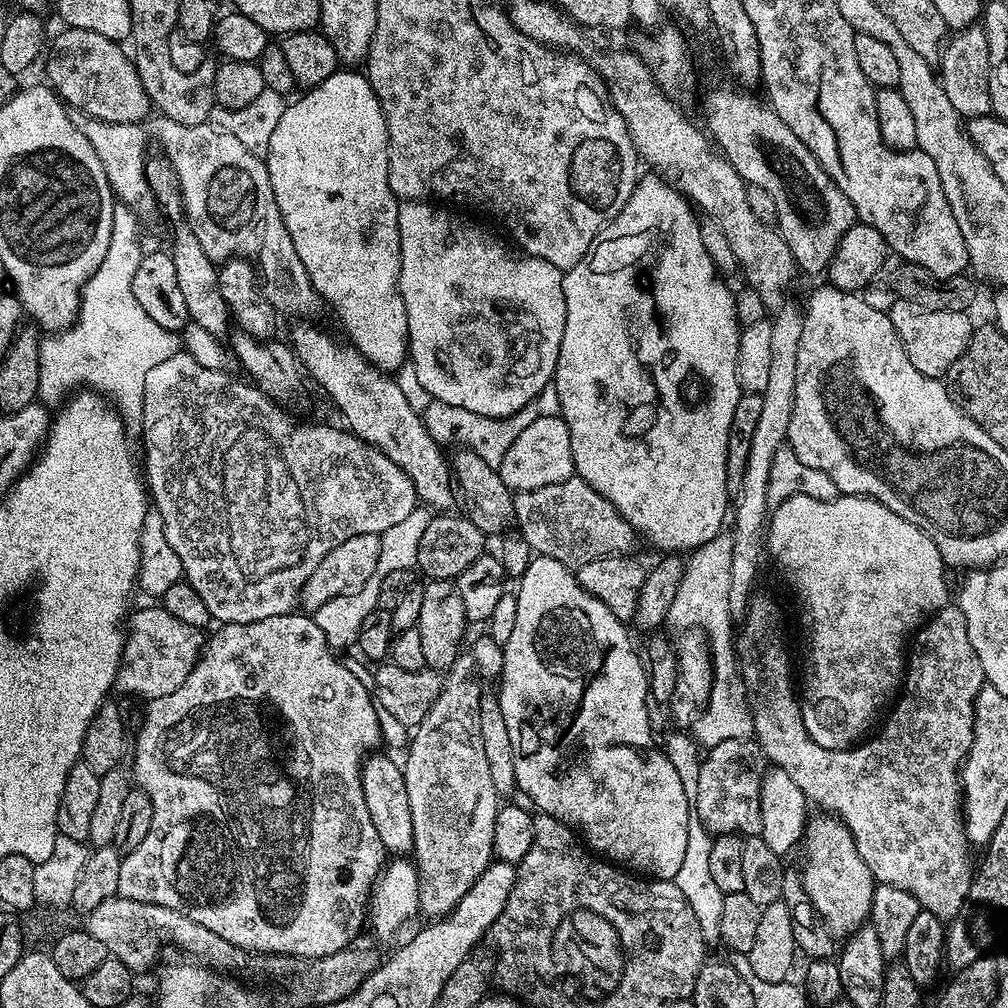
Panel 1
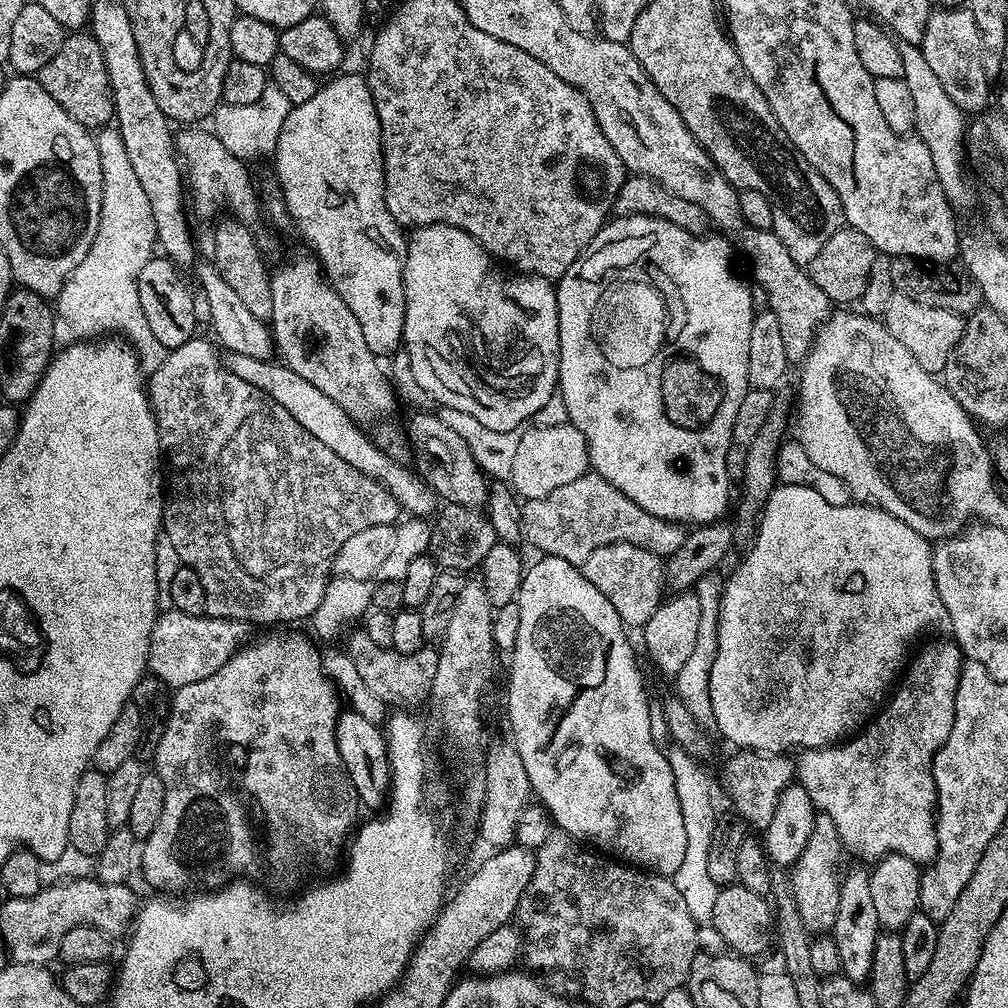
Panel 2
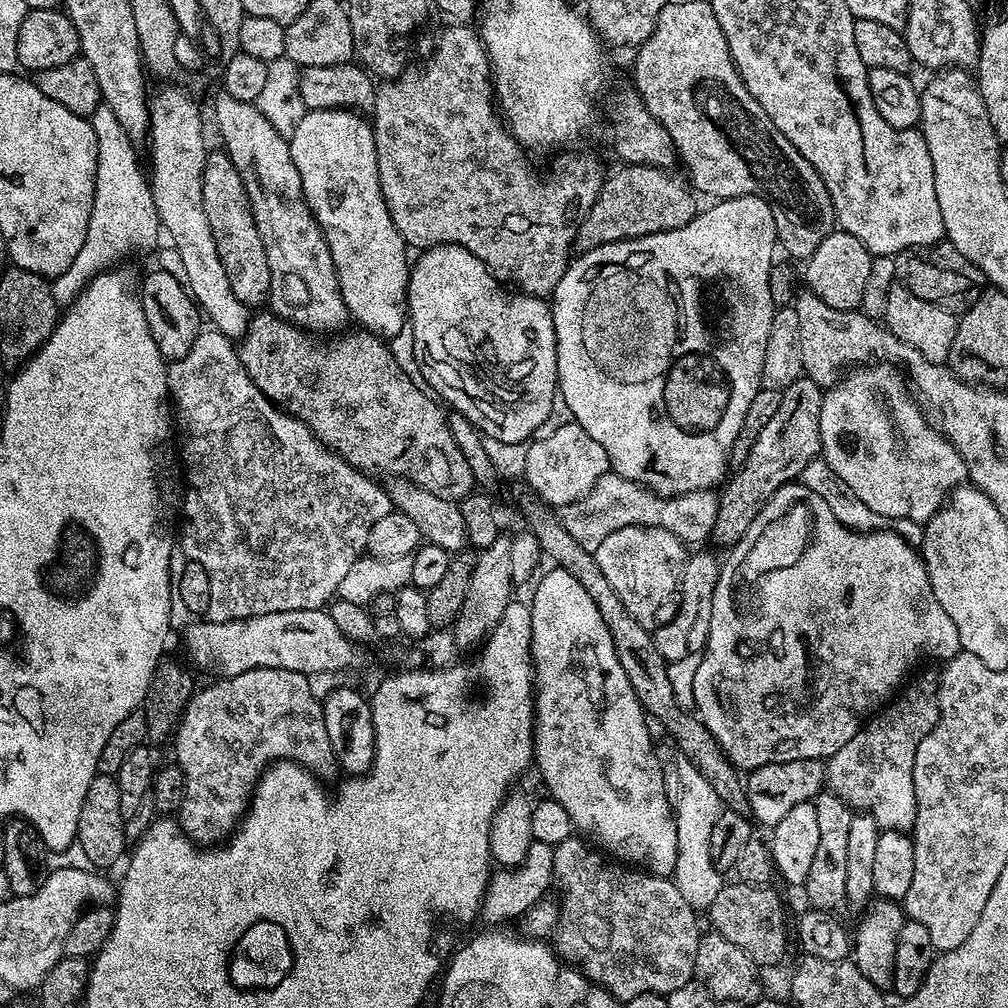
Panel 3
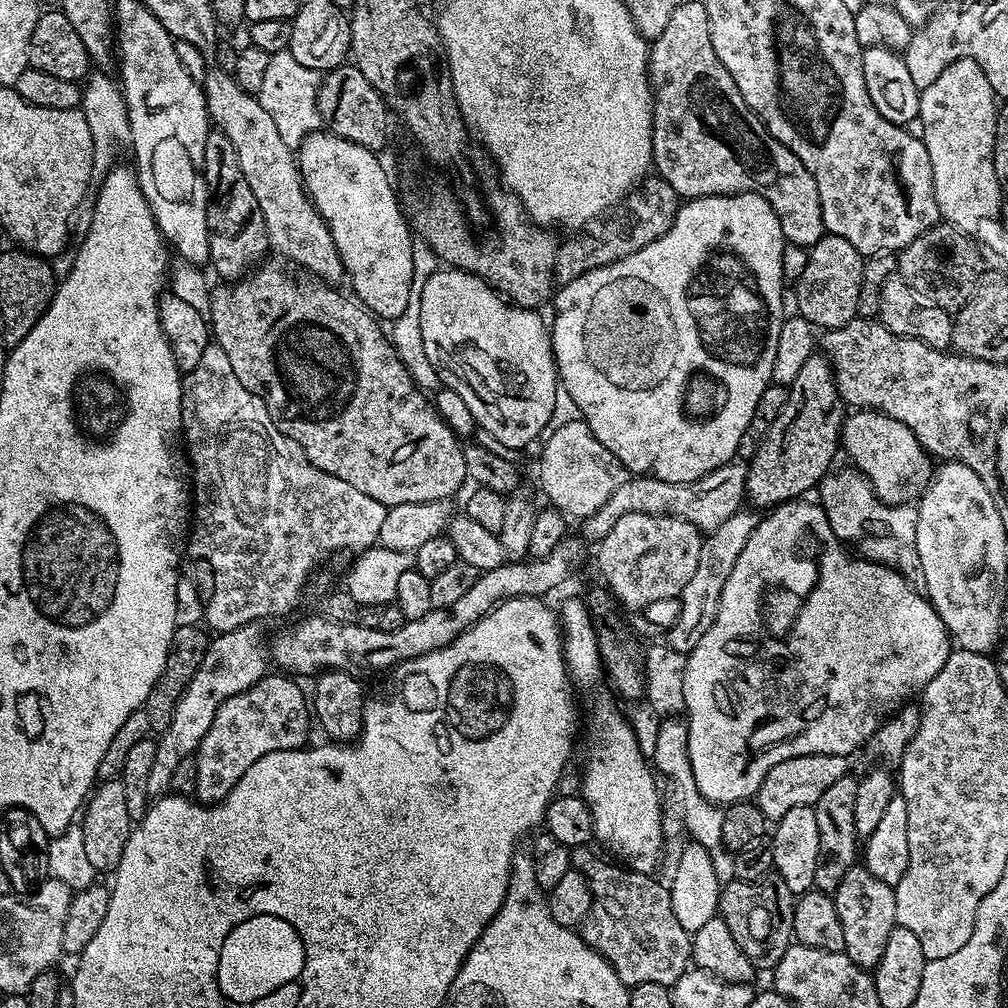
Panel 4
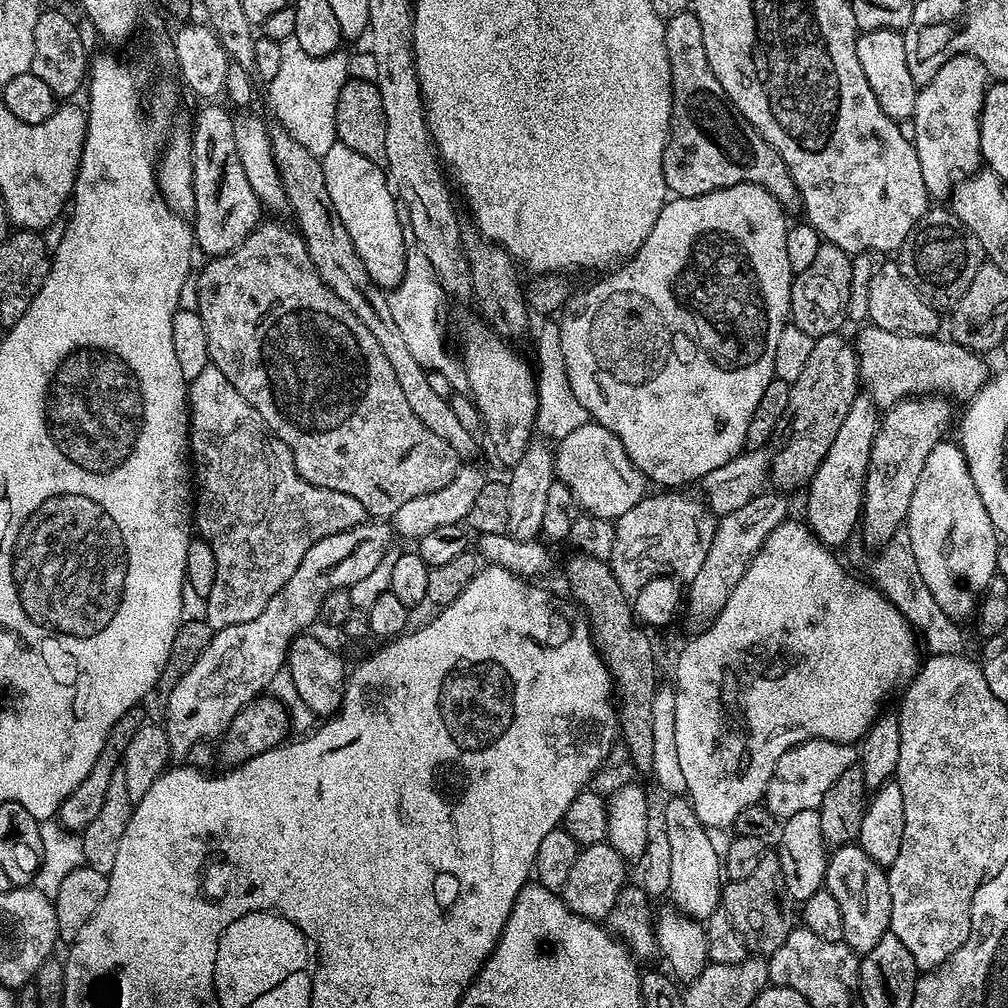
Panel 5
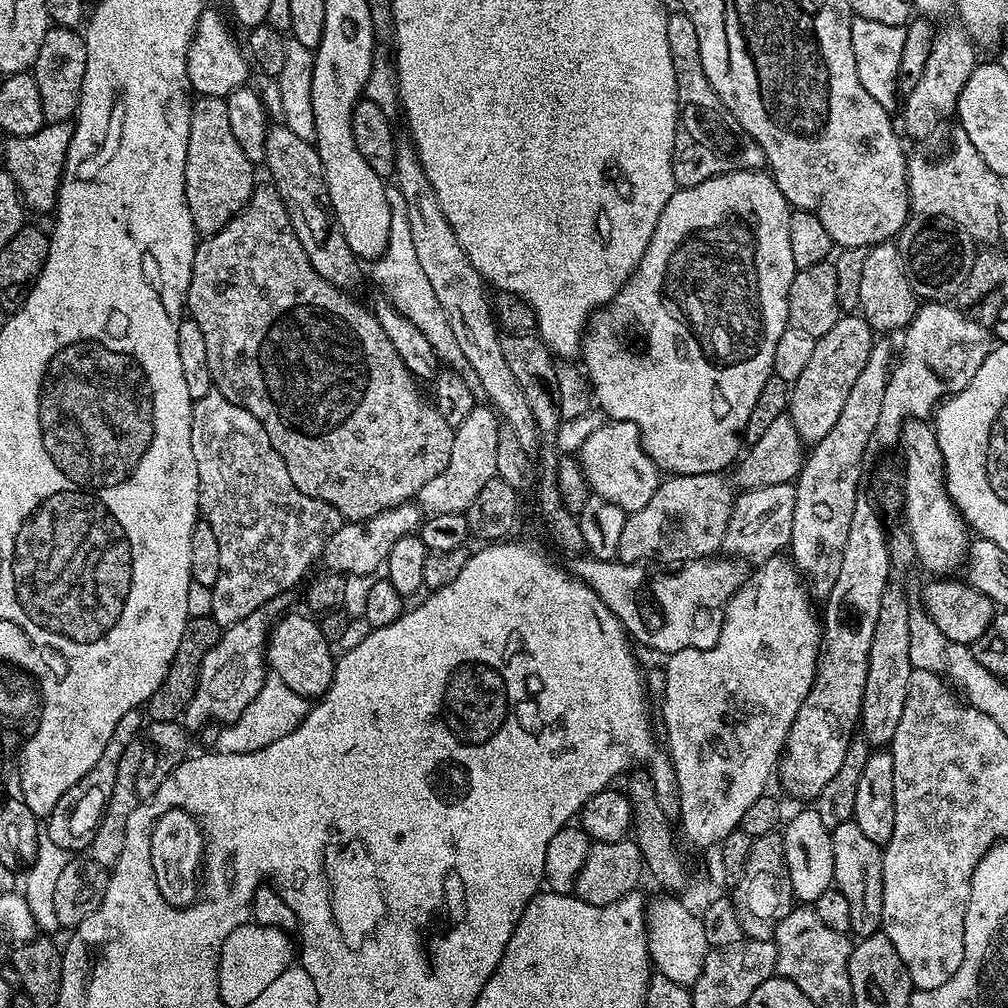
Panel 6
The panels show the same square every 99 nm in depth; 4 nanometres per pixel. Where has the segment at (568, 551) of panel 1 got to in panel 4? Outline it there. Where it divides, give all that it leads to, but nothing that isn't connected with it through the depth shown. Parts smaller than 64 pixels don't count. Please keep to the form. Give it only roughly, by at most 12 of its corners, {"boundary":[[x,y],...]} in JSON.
{"boundary":[[748,466],[694,482],[633,475],[583,535],[599,542],[622,514],[677,516],[702,534],[745,507]]}

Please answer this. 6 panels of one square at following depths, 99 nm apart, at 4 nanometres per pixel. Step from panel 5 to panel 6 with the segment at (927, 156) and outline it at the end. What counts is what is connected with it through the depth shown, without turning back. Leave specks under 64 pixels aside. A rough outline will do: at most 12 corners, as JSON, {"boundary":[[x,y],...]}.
{"boundary":[[963,27],[933,35],[914,90],[903,97],[911,139],[956,111],[978,57]]}

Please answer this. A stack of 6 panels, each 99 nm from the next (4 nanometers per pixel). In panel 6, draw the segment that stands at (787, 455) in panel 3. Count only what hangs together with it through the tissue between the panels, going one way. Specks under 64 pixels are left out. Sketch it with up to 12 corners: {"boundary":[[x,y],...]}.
{"boundary":[[864,317],[816,337],[787,415],[805,445],[842,414],[873,346]]}

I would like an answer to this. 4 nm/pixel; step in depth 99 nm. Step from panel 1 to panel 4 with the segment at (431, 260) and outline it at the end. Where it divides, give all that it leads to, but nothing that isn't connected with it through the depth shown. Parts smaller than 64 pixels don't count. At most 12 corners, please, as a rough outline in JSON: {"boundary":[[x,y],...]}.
{"boundary":[[488,281],[424,283],[422,346],[522,450],[554,411],[552,333]]}

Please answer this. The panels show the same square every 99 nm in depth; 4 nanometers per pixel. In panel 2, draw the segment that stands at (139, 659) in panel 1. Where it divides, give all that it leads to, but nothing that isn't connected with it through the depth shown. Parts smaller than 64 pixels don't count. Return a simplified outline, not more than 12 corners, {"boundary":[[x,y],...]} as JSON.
{"boundary":[[174,607],[156,617],[148,672],[169,689],[222,670],[245,621]]}

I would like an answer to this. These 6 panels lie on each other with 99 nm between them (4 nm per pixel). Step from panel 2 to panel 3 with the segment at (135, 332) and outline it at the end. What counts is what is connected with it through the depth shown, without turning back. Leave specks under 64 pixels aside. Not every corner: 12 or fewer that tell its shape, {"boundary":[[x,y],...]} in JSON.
{"boundary":[[114,110],[98,150],[86,242],[50,284],[71,304],[115,260],[162,236],[137,145]]}

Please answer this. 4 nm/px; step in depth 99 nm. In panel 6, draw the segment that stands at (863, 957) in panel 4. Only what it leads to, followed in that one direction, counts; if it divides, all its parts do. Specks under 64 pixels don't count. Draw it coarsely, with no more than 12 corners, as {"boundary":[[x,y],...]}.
{"boundary":[[855,820],[831,829],[834,887],[851,935],[881,931],[881,845]]}

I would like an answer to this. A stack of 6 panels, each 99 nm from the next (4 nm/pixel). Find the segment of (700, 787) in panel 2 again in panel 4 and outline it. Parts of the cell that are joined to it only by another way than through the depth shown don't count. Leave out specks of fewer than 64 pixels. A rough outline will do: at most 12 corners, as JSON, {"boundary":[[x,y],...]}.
{"boundary":[[665,717],[653,767],[672,782],[666,800],[693,841],[719,841],[724,811],[698,790],[688,726]]}

